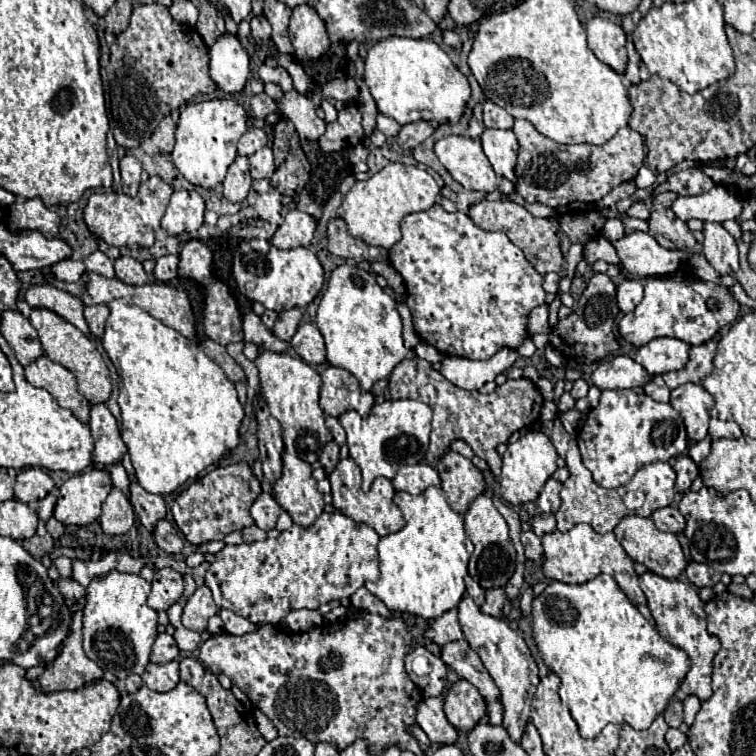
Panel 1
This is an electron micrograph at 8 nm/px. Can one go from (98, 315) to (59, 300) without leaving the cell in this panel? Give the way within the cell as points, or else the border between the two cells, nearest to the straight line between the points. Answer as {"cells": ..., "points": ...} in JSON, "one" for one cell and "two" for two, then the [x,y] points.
{"cells":"two","points":[[84,306],[85,321],[87,321],[91,333],[93,333],[93,335],[96,335],[99,339]]}

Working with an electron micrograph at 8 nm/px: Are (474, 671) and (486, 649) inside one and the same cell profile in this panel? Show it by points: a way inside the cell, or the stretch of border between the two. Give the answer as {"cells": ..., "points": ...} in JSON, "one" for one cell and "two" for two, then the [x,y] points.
{"cells":"two","points":[[464,638],[469,647],[477,653],[485,669],[487,669],[489,675],[491,675],[499,688],[501,703],[504,709],[502,726]]}

